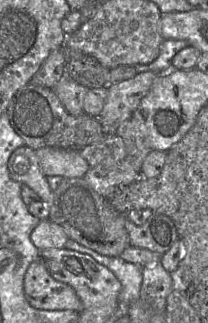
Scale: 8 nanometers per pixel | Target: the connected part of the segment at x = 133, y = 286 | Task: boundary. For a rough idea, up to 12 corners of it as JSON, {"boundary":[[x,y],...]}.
{"boundary":[[74,240],[65,248],[89,255],[121,283],[119,303],[139,299],[142,267],[101,255]]}

